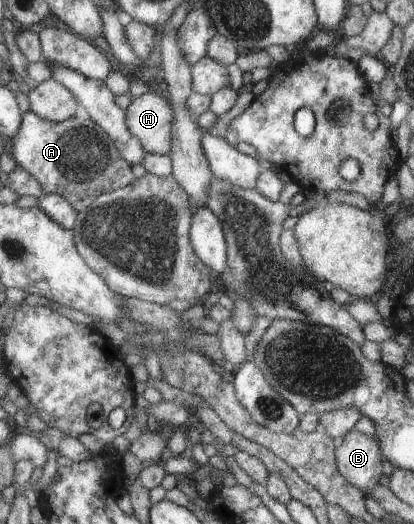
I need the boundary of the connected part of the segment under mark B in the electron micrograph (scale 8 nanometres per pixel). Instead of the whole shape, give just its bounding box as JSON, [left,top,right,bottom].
[334,428,382,492]

